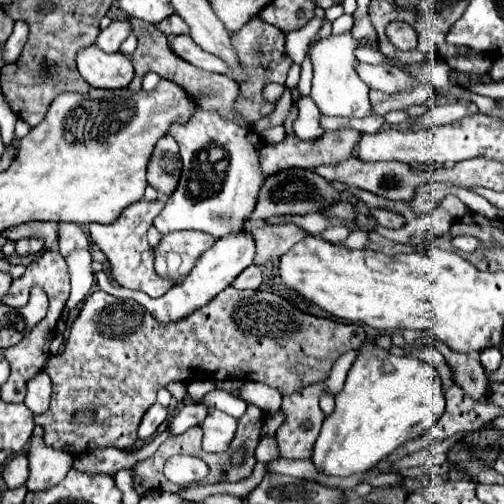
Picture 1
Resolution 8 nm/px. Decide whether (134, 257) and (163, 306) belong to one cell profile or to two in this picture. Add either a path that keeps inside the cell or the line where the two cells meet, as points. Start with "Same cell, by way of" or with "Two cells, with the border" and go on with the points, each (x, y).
Two cells, with the border (106, 269), (113, 282), (118, 286), (132, 289), (135, 292), (145, 293), (153, 298), (161, 297), (164, 293), (167, 293), (175, 285), (175, 282)

